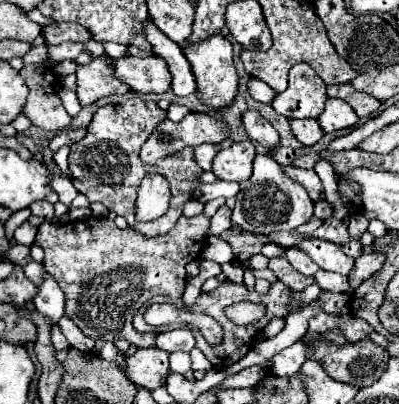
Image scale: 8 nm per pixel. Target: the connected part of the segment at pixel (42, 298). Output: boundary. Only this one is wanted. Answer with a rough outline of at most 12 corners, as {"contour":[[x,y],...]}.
{"contour":[[46,274],[34,306],[58,322],[64,316],[64,292]]}

